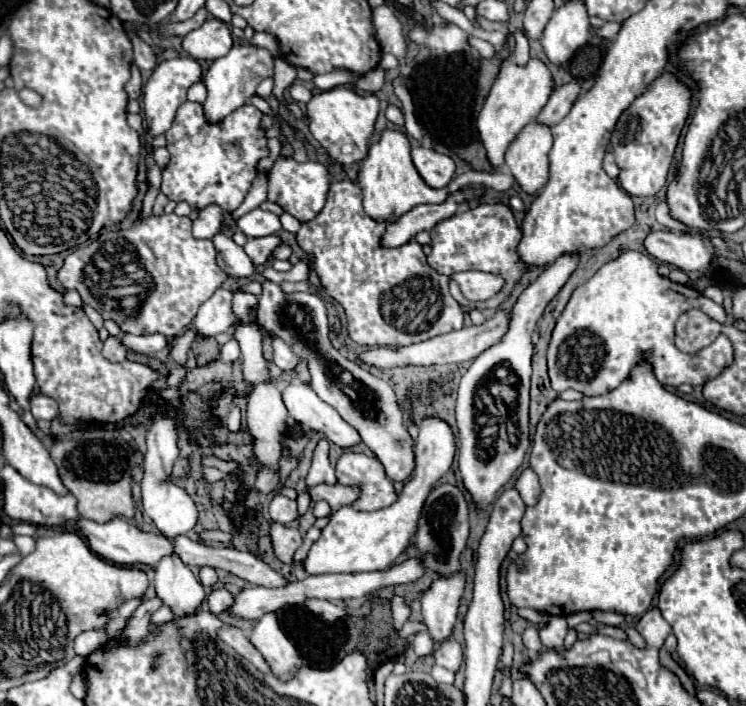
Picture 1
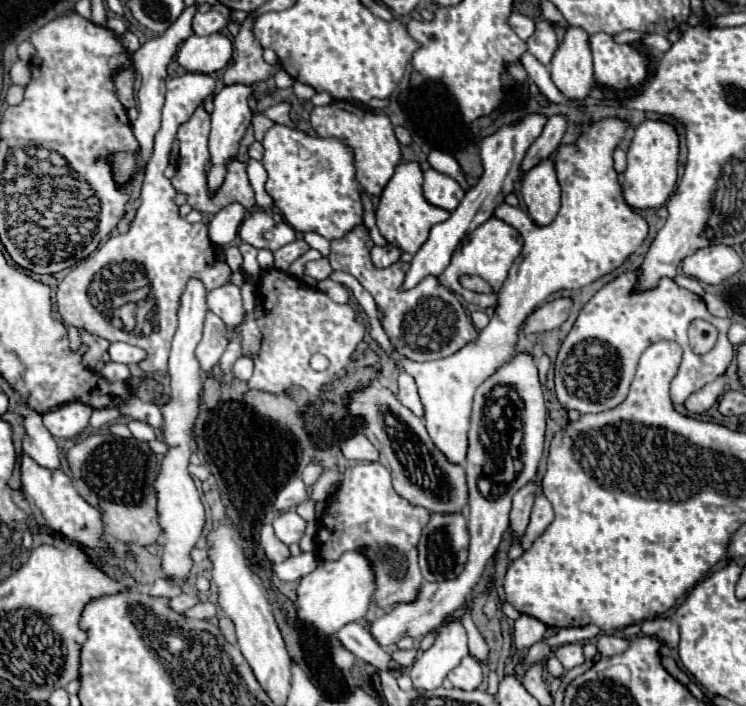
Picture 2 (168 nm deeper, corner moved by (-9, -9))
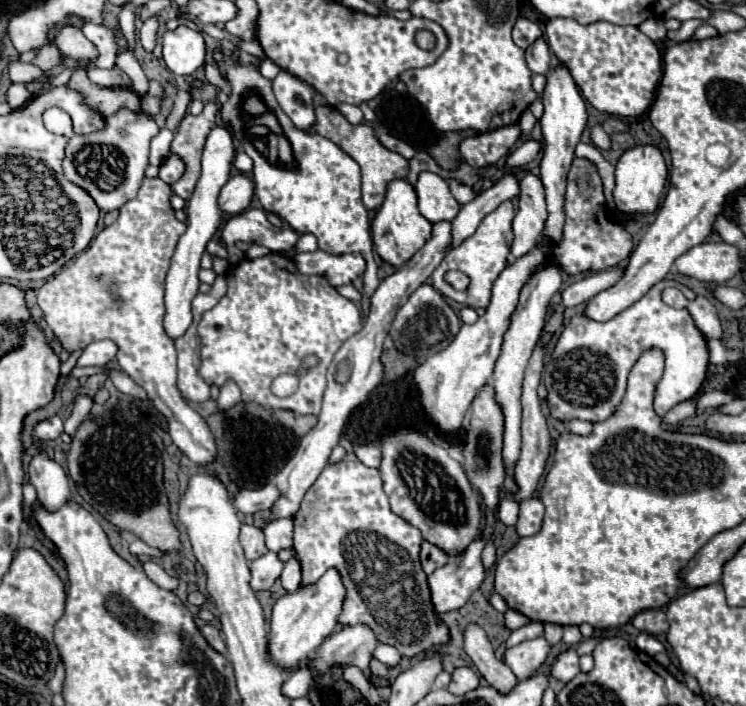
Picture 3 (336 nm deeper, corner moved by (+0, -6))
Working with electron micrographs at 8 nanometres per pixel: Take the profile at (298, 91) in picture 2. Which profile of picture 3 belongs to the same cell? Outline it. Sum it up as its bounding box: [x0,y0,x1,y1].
[273,70,315,130]

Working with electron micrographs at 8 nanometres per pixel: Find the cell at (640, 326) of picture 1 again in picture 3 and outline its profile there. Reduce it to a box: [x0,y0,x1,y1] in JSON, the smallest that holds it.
[543,280,709,422]

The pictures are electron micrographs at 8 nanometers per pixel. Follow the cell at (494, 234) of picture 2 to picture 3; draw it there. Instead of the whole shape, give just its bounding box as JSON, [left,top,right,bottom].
[431,202,515,308]

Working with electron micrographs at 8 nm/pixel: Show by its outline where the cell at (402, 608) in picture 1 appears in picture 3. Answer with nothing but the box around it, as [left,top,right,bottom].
[373,644,401,666]

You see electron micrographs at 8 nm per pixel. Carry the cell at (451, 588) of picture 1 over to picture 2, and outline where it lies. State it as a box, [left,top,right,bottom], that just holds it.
[410,621,468,689]

